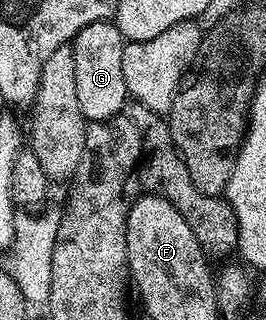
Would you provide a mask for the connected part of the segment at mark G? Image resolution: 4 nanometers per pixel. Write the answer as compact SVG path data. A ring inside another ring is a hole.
M107 20L80 28L72 43L76 56L76 100L80 100L80 112L92 122L107 122L128 105L124 84L124 48L127 39L122 37L117 25Z

